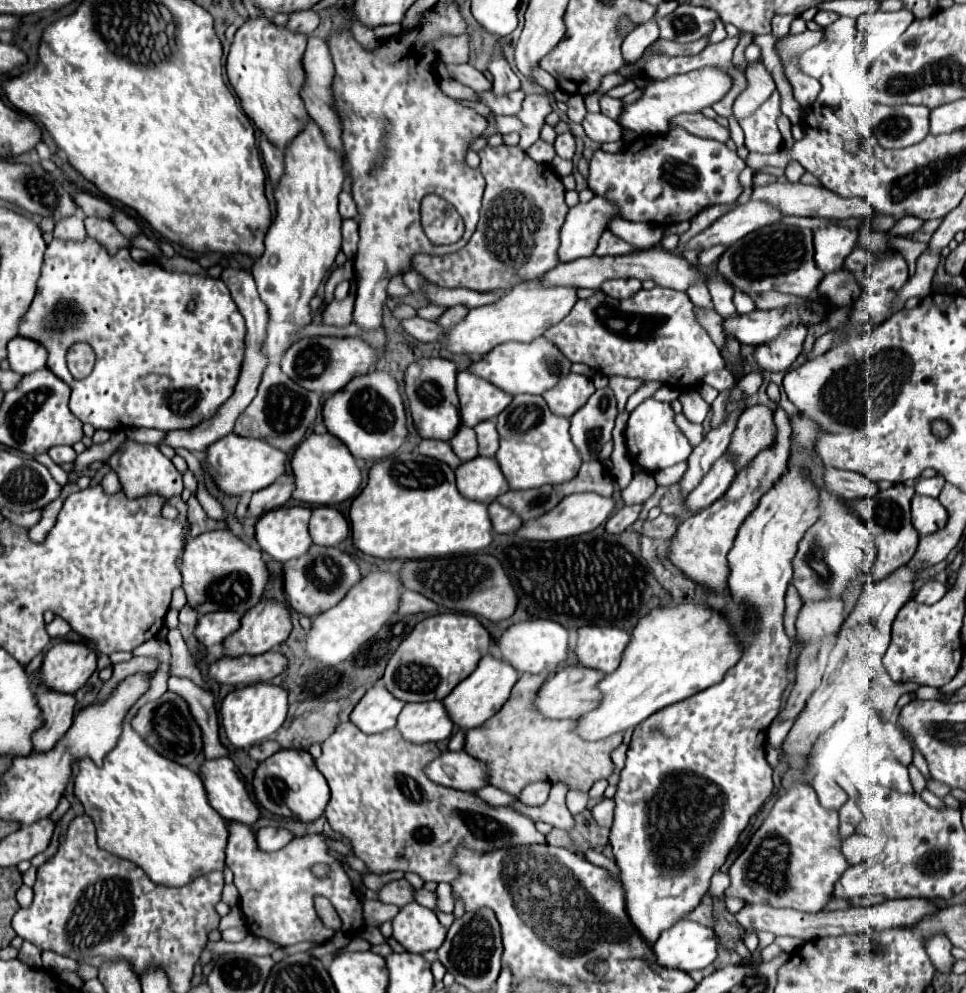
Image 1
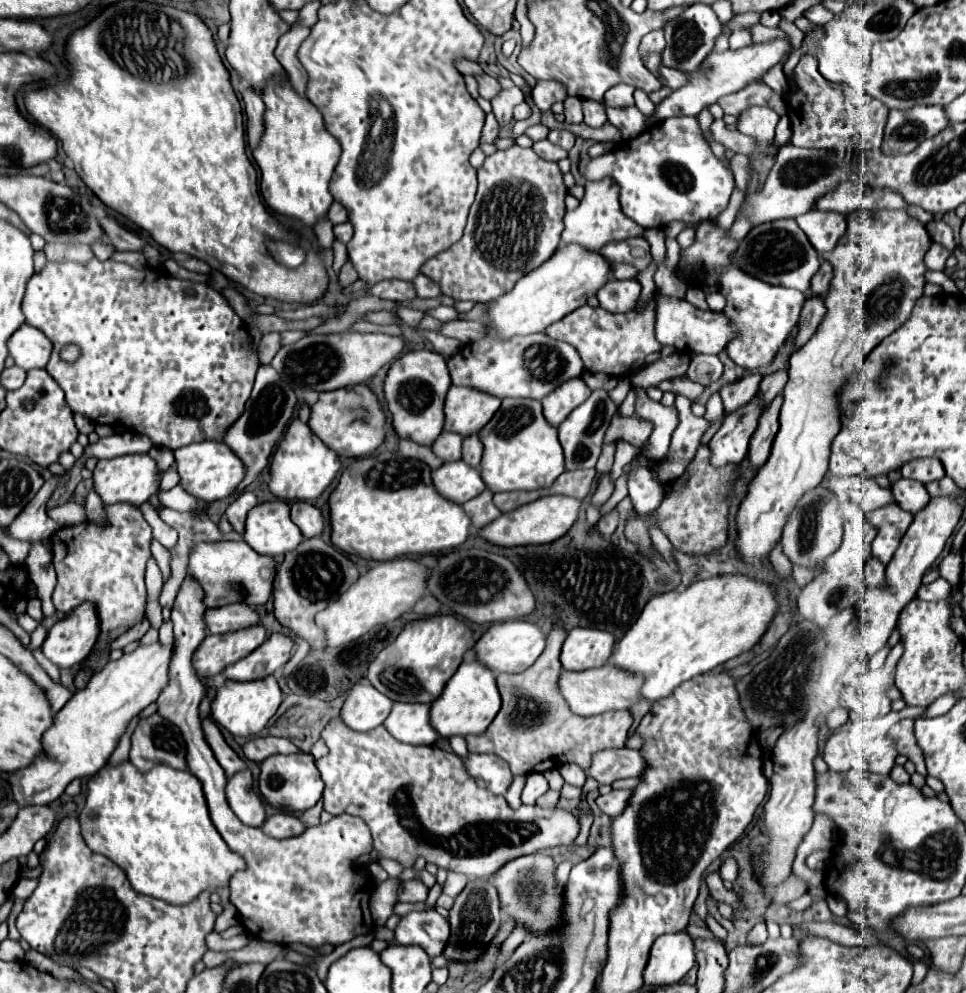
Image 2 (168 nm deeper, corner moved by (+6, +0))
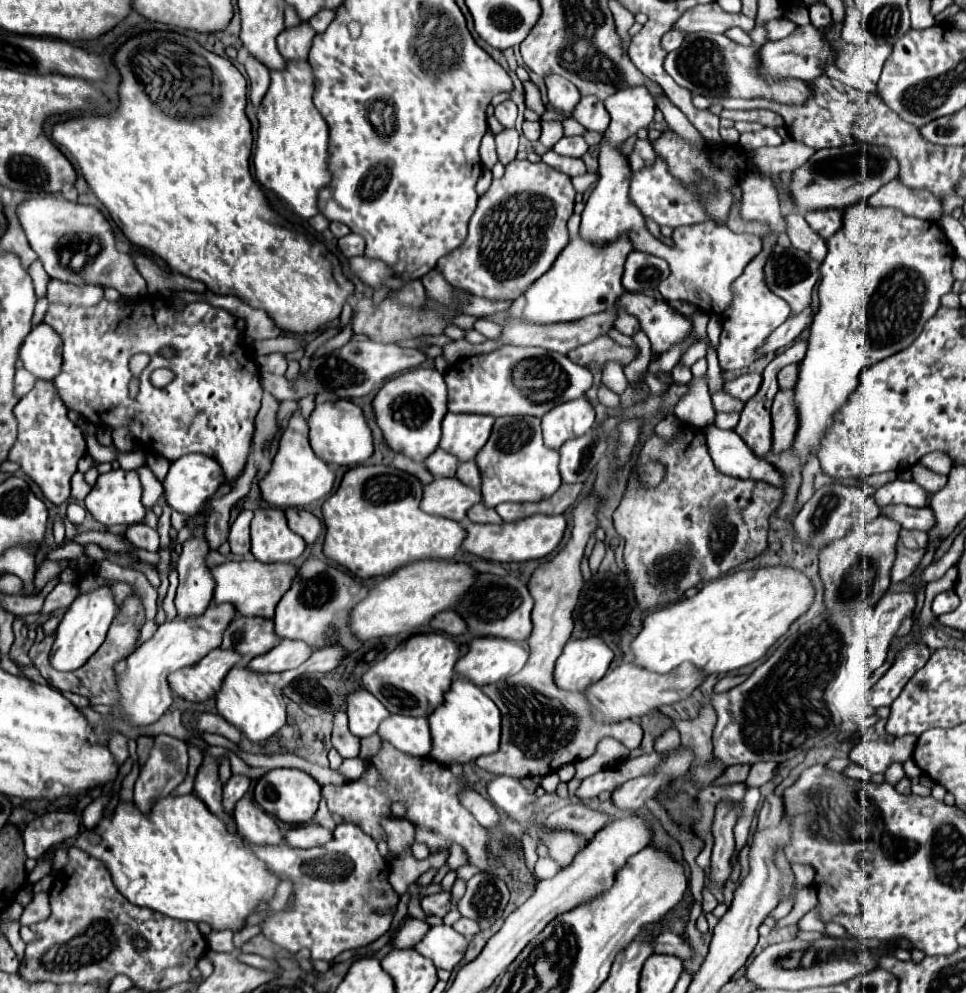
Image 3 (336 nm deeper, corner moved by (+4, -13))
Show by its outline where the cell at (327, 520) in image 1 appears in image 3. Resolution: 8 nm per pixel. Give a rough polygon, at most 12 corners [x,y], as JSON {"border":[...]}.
{"border":[[286,510],[290,530],[312,544],[322,530],[306,510]]}

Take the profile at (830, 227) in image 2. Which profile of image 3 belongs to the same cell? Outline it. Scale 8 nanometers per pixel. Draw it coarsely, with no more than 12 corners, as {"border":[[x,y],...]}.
{"border":[[842,210],[806,214],[806,222],[822,240],[842,228]]}

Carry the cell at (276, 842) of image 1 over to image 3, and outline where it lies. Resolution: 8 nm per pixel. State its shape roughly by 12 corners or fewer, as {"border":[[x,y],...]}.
{"border":[[316,824],[290,828],[284,844],[292,848],[324,846],[332,830]]}

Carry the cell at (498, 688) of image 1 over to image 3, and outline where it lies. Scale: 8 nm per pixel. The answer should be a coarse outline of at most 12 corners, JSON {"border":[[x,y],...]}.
{"border":[[466,678],[428,716],[436,762],[500,744],[500,710]]}

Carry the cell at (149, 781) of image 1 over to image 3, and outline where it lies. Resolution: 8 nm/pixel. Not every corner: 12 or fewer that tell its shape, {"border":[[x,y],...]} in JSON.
{"border":[[196,794],[74,844],[126,900],[240,930],[278,886]]}

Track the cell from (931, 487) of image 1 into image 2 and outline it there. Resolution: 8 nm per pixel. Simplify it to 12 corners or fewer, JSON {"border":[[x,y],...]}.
{"border":[[936,457],[908,461],[902,475],[926,485],[944,477]]}

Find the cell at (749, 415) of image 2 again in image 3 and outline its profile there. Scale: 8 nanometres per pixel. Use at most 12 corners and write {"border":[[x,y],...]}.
{"border":[[794,342],[766,366],[734,432],[760,458],[770,452],[776,374],[802,362],[808,342]]}

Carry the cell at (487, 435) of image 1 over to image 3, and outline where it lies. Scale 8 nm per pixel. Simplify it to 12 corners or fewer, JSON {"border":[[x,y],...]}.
{"border":[[474,460],[458,466],[456,478],[480,488],[480,470]]}

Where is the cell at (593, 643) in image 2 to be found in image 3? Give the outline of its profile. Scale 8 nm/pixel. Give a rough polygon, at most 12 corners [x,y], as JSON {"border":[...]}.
{"border":[[602,638],[570,640],[554,680],[582,692],[608,672]]}

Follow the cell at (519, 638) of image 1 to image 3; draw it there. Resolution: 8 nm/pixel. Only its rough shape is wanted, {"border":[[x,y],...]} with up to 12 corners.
{"border":[[474,638],[456,672],[478,686],[518,674],[528,650]]}

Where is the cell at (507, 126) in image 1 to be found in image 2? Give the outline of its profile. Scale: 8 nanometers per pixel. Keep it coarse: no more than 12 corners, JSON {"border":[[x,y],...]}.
{"border":[[542,123],[526,129],[532,141],[546,139],[550,129]]}

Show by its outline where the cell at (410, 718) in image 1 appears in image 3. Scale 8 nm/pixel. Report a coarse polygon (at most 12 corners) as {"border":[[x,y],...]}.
{"border":[[390,716],[378,736],[400,752],[428,756],[426,718]]}

